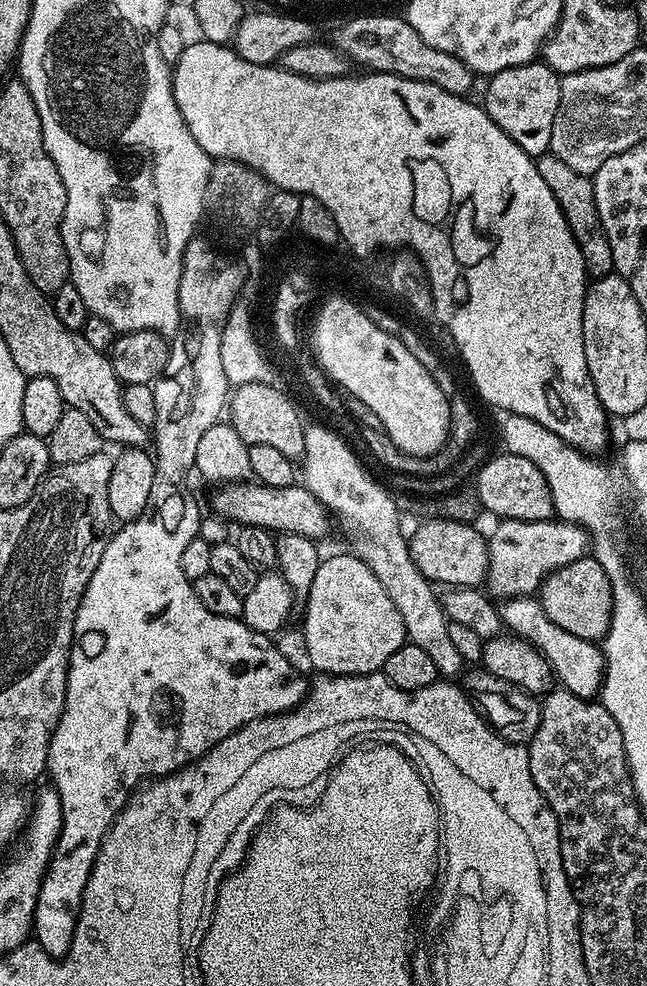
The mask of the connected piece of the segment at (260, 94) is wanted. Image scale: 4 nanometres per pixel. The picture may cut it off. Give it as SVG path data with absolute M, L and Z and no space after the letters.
M197 39L197 44L192 42L185 43L181 56L174 63L174 71L171 73L172 93L176 99L176 106L182 118L186 122L186 126L190 130L190 134L194 134L194 142L198 142L198 146L202 150L208 152L223 153L226 159L232 159L242 163L253 169L255 174L262 175L268 181L273 189L284 189L287 192L294 192L300 196L313 196L318 198L318 202L322 202L322 206L326 206L326 210L330 212L334 218L334 222L338 226L339 239L345 240L347 251L357 252L358 254L367 254L368 248L374 246L390 246L394 242L399 242L401 246L408 246L411 255L421 264L426 266L429 275L429 290L431 292L431 311L434 313L435 319L444 323L446 331L452 335L452 340L456 343L456 348L460 351L460 356L464 359L464 364L468 367L468 376L472 379L472 384L476 387L476 392L488 404L493 404L496 408L501 408L501 413L511 414L514 416L525 416L526 418L534 418L534 422L538 422L542 426L546 426L546 430L550 430L554 434L558 434L558 438L562 438L567 444L574 448L580 449L585 454L596 454L599 448L604 448L608 444L608 423L610 417L605 412L602 402L598 398L598 394L594 390L594 382L590 378L590 370L586 366L586 350L584 349L584 335L582 334L582 310L584 309L584 293L586 291L586 273L584 271L584 259L582 258L582 250L578 250L578 242L574 238L574 234L570 230L570 226L566 222L566 218L562 214L562 210L558 206L558 202L554 198L554 194L550 194L550 186L546 186L546 181L542 179L542 174L538 174L538 166L535 159L524 153L522 146L518 146L518 142L514 142L498 125L488 117L488 113L484 111L479 103L471 104L468 98L464 96L455 96L446 90L442 90L438 86L434 86L428 80L411 80L405 76L395 76L392 72L373 72L365 71L365 76L352 76L353 74L345 74L343 76L335 76L332 80L311 80L305 76L299 76L293 72L285 72L279 66L269 66L266 64L255 64L254 62L246 62L231 47L215 44L209 40Z

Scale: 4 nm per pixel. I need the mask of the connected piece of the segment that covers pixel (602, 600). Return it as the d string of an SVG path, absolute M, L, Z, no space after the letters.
M591 554L550 573L538 589L538 599L554 626L562 626L562 630L576 635L577 638L603 641L610 626L611 586L606 572Z

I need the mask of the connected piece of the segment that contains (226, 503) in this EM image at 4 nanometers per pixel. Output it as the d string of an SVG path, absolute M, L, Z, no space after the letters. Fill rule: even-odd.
M228 482L225 488L216 492L212 500L212 508L220 516L228 520L237 520L237 525L253 524L259 528L266 528L273 534L291 534L293 536L307 536L309 540L319 541L319 536L328 532L329 513L320 505L318 500L310 494L308 488L293 486L290 488L271 488L259 482Z

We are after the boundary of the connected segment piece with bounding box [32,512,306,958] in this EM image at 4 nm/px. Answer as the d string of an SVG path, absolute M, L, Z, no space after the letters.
M168 512L168 520L141 520L138 516L121 523L119 527L121 528L116 533L113 531L107 537L98 568L94 570L90 582L80 596L80 604L76 607L72 627L72 648L68 651L68 677L64 683L64 707L48 743L46 772L49 777L52 775L50 784L60 799L62 822L52 859L44 870L44 877L38 890L36 909L32 915L32 932L35 943L39 944L42 950L46 950L48 956L57 958L66 956L68 947L72 944L72 934L76 929L76 913L80 910L80 899L92 869L93 858L96 856L96 848L93 846L99 845L103 840L104 833L116 819L117 812L124 807L130 795L130 788L127 788L128 780L143 781L145 778L159 778L167 776L170 772L177 772L193 760L205 756L219 740L226 738L231 732L236 732L242 726L263 716L275 716L278 712L295 707L303 699L306 690L306 684L303 684L294 673L288 672L288 660L276 649L276 644L272 641L275 639L269 633L250 630L237 618L222 618L218 614L210 614L210 610L206 610L206 606L198 602L198 594L194 594L192 581L186 578L186 574L182 574L180 565L180 550L184 548L184 528L192 528L192 520L184 520L184 512Z

